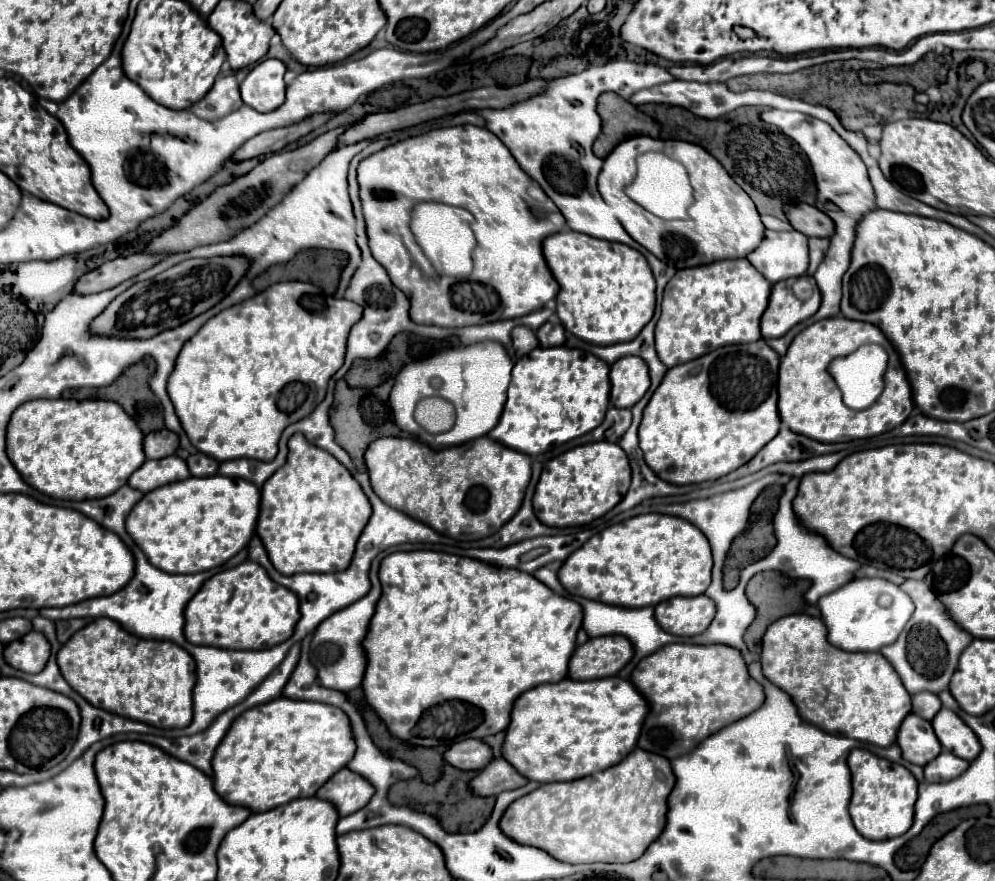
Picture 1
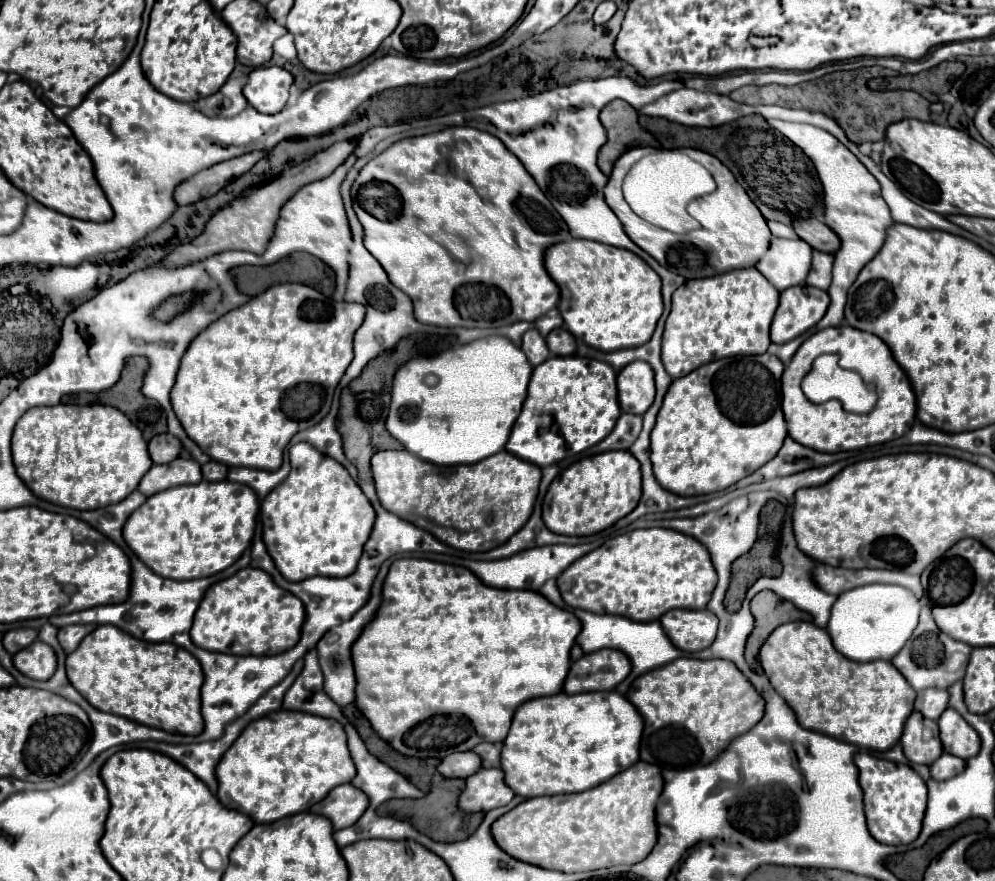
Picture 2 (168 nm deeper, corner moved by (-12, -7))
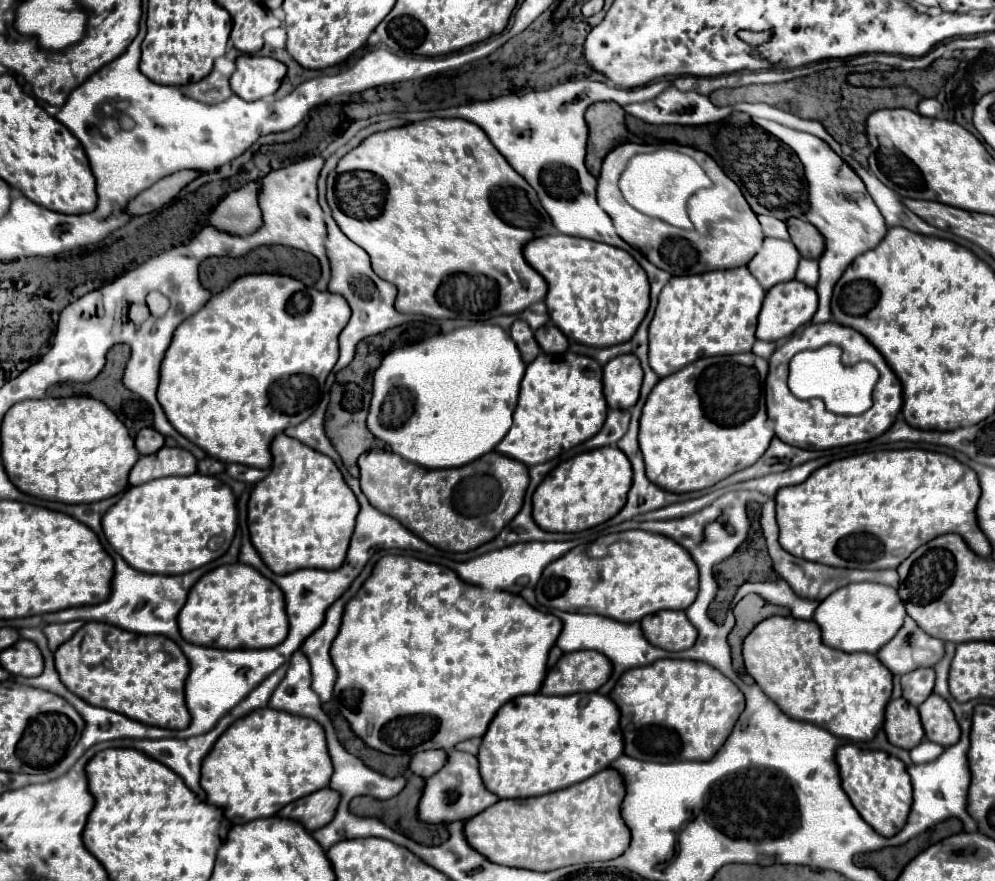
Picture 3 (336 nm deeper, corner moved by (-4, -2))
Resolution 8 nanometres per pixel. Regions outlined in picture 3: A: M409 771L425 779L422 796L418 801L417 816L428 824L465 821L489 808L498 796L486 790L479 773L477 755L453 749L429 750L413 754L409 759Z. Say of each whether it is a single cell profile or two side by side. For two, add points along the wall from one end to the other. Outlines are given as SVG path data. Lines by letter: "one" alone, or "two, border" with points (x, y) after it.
A: two, border (447, 751), (444, 763), (425, 779)

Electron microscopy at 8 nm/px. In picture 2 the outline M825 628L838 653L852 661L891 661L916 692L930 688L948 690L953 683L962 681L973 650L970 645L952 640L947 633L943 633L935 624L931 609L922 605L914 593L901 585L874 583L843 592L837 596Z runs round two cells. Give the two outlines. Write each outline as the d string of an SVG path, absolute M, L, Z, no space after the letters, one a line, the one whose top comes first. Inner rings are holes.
M868 584L837 596L827 626L838 653L852 661L891 661L909 641L919 622L921 600L901 585Z
M923 604L916 629L891 662L916 692L930 688L948 690L953 683L962 681L965 677L972 650L970 645L952 640L947 633L943 633L935 624L931 609Z

